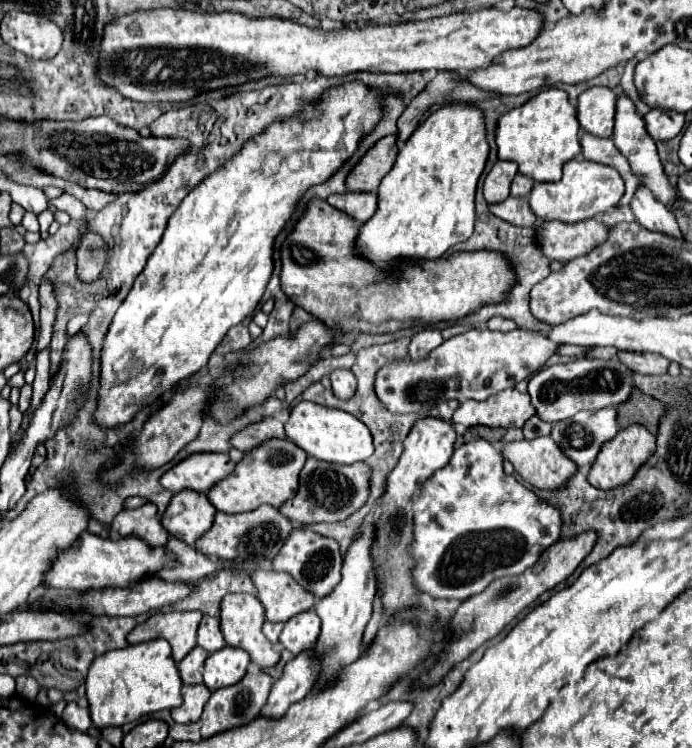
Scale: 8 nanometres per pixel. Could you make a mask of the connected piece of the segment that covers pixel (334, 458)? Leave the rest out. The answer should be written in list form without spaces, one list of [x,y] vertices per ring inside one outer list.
[[[298,402],[290,410],[290,418],[286,422],[286,436],[294,440],[308,456],[314,456],[324,462],[336,464],[354,464],[364,462],[372,456],[372,436],[368,428],[348,412],[340,412],[334,408],[326,408],[314,402]]]

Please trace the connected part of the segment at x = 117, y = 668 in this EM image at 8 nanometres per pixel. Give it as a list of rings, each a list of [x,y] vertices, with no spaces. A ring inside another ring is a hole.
[[[162,638],[102,654],[92,662],[84,686],[90,702],[90,718],[98,728],[122,726],[136,722],[140,716],[182,704],[182,680],[172,660],[170,644]]]

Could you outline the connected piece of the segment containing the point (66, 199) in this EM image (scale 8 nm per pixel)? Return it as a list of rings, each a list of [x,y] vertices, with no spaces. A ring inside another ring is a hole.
[[[62,194],[62,196],[58,196],[58,198],[52,198],[52,200],[50,200],[50,206],[68,212],[70,218],[82,218],[84,212],[86,212],[86,208],[80,206],[80,202],[78,202],[76,198],[68,196],[68,194]]]

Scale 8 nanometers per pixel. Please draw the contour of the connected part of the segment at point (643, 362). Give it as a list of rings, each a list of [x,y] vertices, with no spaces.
[[[618,352],[616,358],[624,362],[624,366],[628,366],[632,372],[640,374],[662,374],[670,364],[664,356],[652,352]]]

